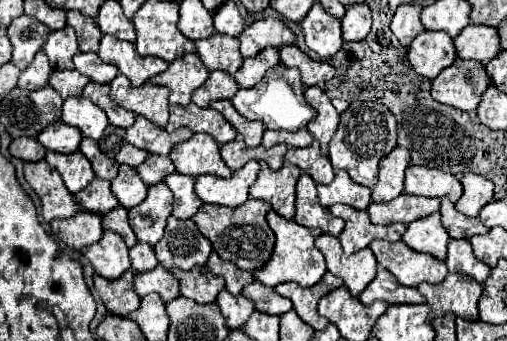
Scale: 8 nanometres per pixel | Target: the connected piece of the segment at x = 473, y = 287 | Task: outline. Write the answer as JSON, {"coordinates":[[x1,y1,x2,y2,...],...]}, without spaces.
{"coordinates":[[448,273,444,281,436,285,420,283,418,291,426,297,432,313,430,319,454,313,462,319,478,319,478,299,482,295,482,285,464,273]]}

